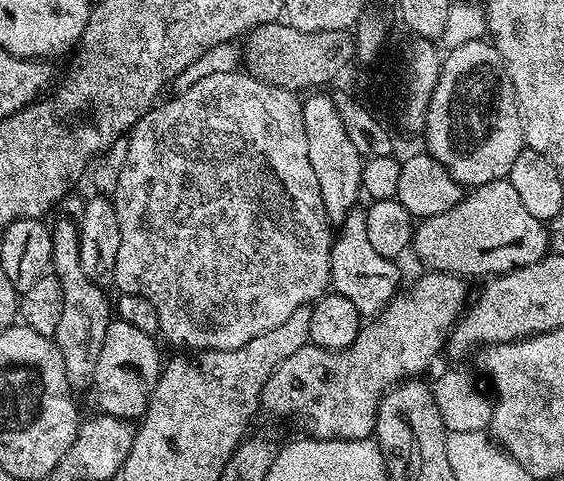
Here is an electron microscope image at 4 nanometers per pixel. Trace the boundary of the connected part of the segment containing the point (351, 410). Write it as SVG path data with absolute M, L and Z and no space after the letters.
M426 272L423 278L414 282L414 287L405 294L399 293L381 314L367 321L356 336L356 340L346 350L329 351L313 344L292 352L264 384L260 406L263 411L275 414L278 418L291 418L299 426L303 435L311 438L343 438L360 440L374 434L374 421L378 418L378 406L387 390L399 382L421 375L422 369L437 354L443 353L450 330L462 317L468 305L467 283L459 275L441 272Z

